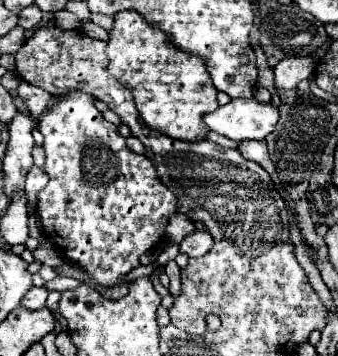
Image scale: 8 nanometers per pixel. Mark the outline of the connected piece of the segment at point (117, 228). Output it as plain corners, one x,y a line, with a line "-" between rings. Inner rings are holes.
67,90
39,116
37,128
45,136
45,172
49,176
49,184
39,192
37,204
45,238
61,248
65,258
77,262
89,272
95,282
113,286
119,276
139,266
139,258
145,252
165,242
165,228
169,218
177,212
177,200
157,178
157,170
153,170
149,158
129,150
117,128
103,118
91,94
85,94
83,90

